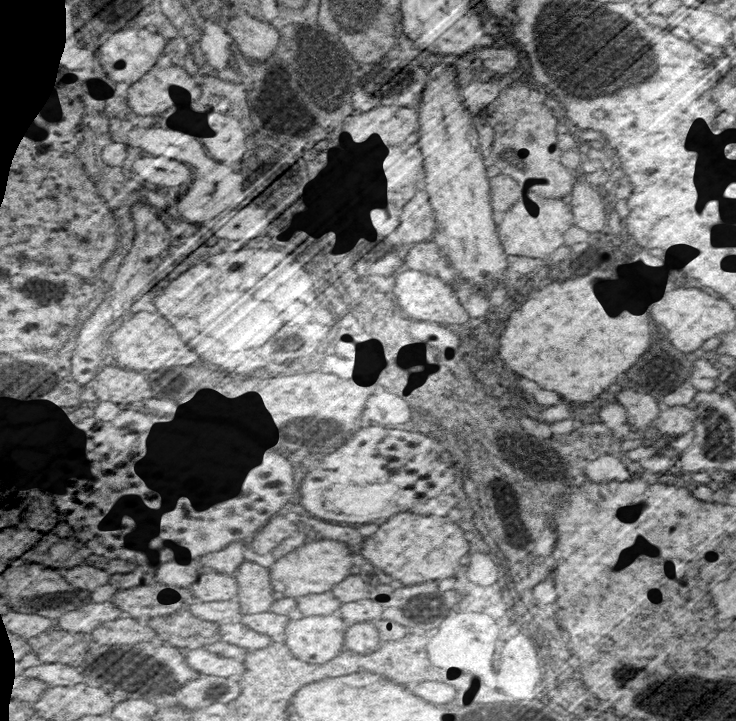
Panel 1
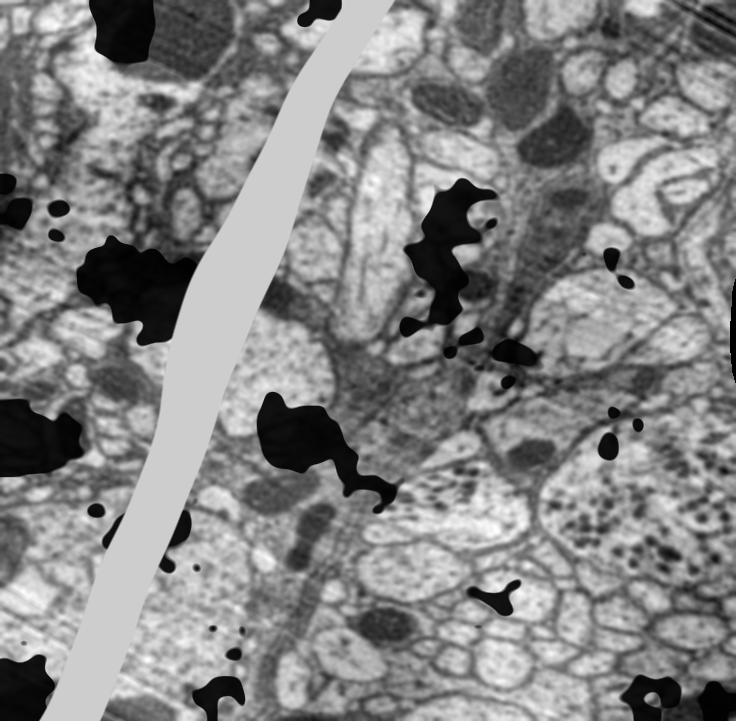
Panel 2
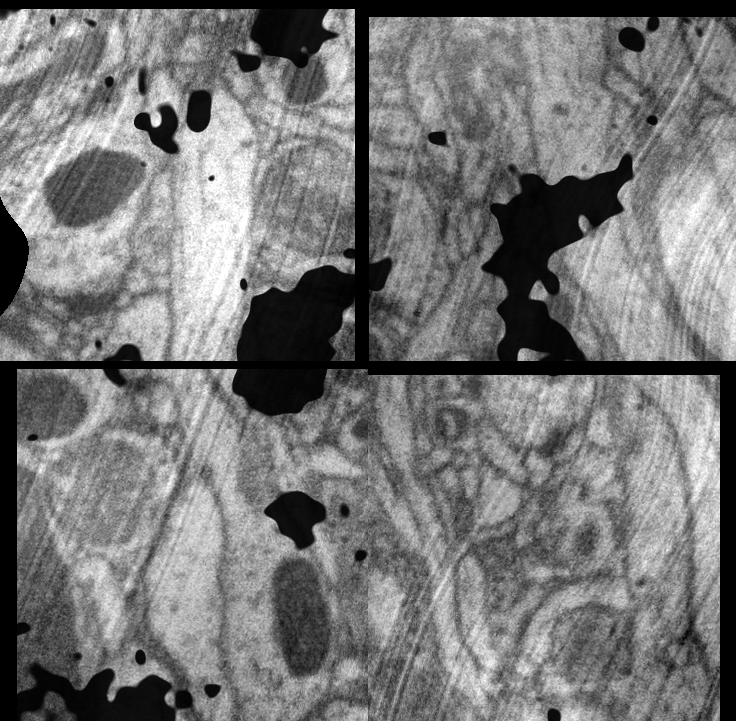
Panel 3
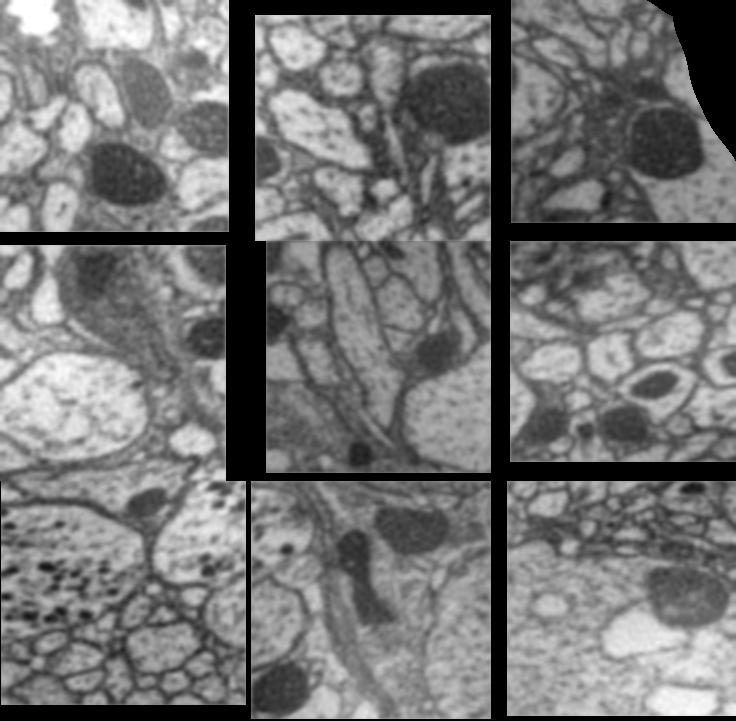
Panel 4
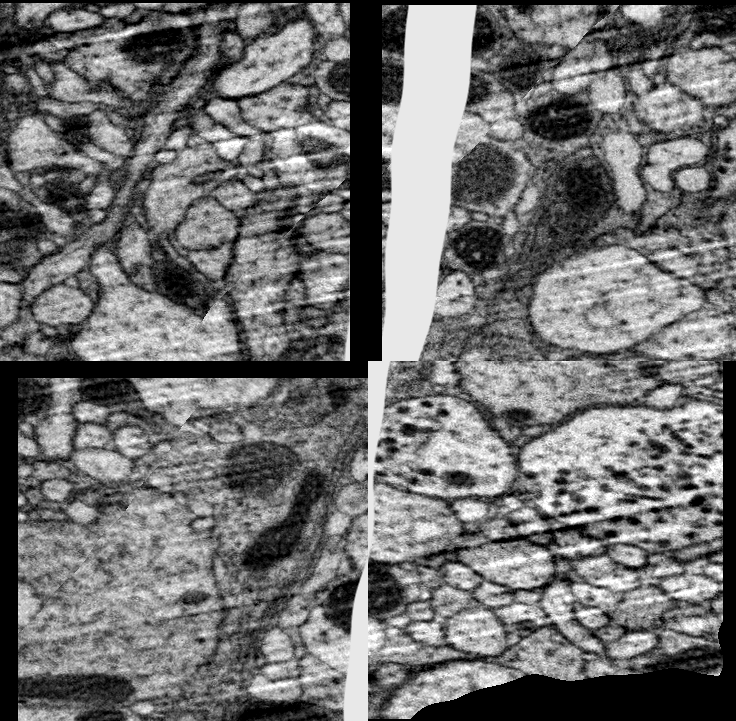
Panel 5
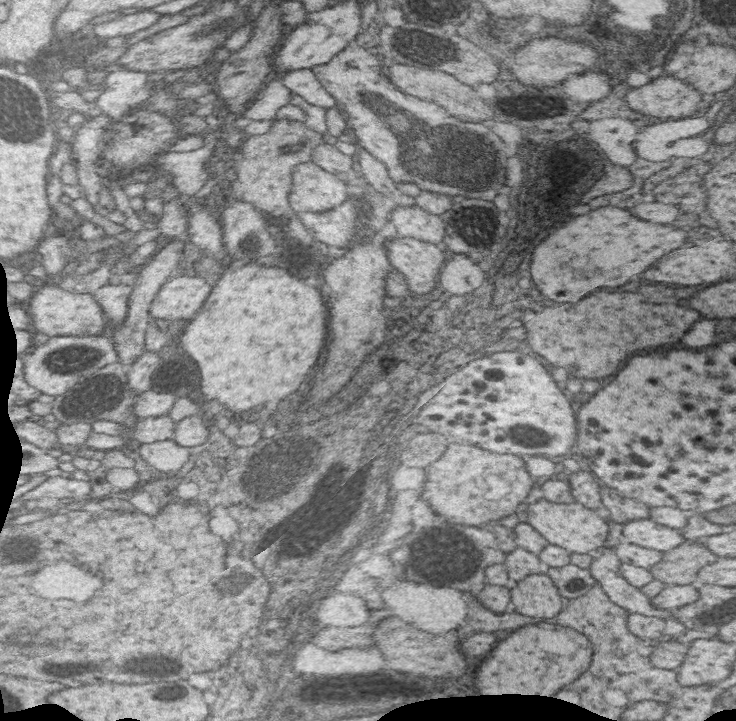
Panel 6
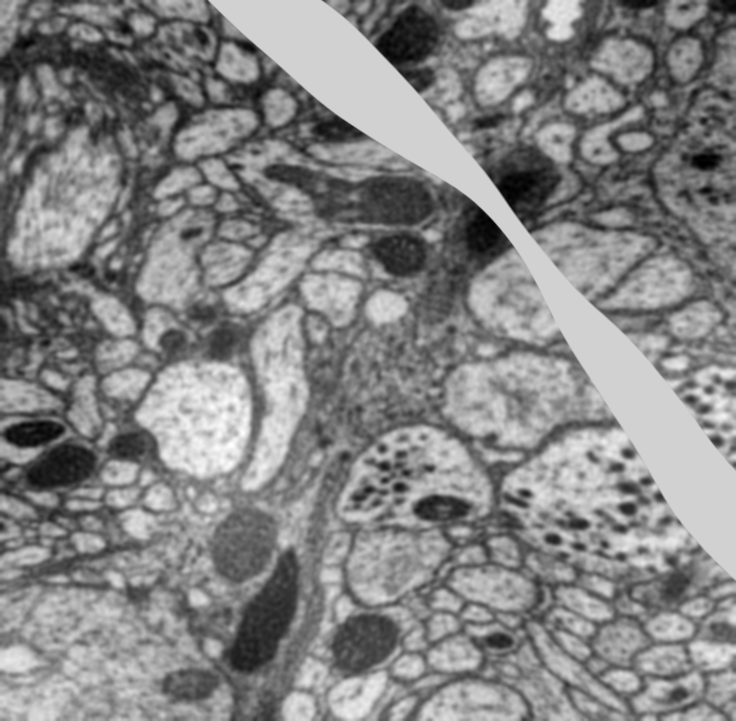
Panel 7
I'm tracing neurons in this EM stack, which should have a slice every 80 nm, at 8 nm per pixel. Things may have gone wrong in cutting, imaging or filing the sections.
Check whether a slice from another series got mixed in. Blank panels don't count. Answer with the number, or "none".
3

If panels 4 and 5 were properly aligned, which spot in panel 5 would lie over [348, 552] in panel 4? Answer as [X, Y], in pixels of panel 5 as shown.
[318, 483]

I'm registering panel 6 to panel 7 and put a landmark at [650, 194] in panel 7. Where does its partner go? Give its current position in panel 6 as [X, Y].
[694, 196]

